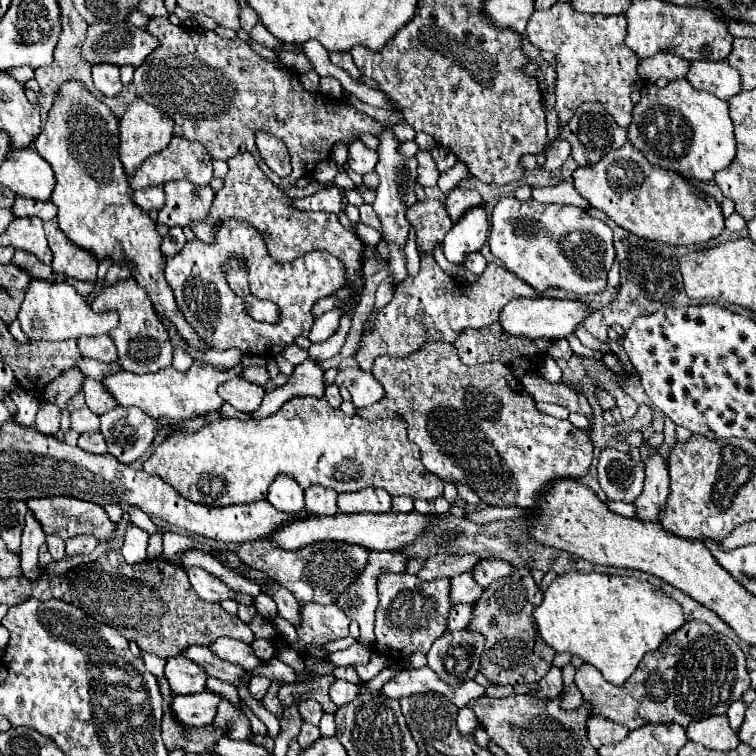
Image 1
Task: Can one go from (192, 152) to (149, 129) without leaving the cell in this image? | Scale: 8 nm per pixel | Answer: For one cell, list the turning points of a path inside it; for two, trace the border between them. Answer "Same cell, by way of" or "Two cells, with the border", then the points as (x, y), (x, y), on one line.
Two cells, with the border (130, 177), (134, 176), (136, 169), (139, 169), (140, 165), (150, 155), (164, 150), (175, 136)

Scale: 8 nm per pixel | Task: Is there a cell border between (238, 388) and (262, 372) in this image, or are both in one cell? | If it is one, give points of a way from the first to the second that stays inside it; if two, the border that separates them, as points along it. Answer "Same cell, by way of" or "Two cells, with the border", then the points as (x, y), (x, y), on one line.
Two cells, with the border (240, 376), (244, 376), (246, 379), (249, 379), (252, 383), (257, 383), (258, 385), (264, 386)

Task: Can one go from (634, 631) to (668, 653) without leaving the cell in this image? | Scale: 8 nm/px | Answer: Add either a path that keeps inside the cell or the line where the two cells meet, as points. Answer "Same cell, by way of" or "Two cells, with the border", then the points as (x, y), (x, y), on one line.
Two cells, with the border (618, 686), (623, 685), (632, 676), (632, 673), (636, 671), (645, 654), (650, 654), (659, 649), (670, 635), (679, 631), (686, 624), (686, 621)

